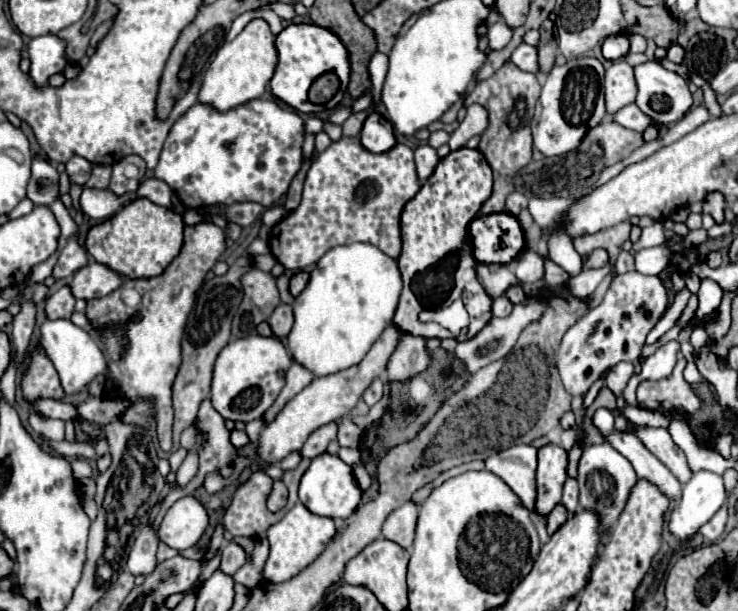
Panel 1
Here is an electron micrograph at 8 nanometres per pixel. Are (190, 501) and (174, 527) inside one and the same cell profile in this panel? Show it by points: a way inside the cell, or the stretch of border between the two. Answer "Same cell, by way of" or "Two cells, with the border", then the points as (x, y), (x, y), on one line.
Same cell, by way of (189, 516)

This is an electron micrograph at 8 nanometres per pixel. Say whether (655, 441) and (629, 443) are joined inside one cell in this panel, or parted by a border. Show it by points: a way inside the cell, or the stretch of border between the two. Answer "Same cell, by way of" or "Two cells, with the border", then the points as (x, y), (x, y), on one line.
Two cells, with the border (633, 432), (645, 444), (647, 450), (655, 454), (669, 468), (682, 485)

